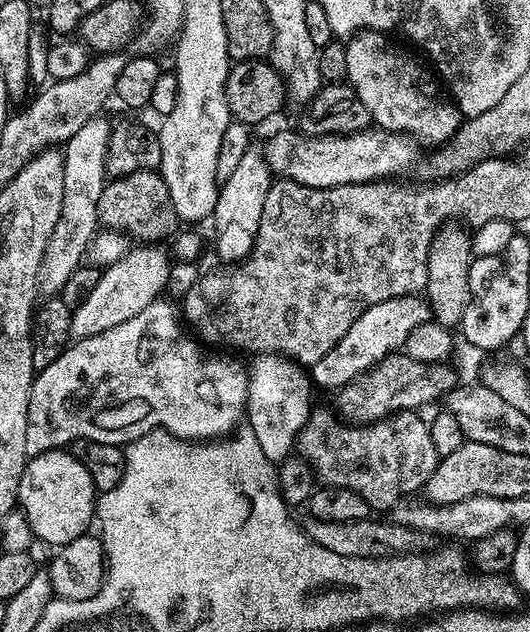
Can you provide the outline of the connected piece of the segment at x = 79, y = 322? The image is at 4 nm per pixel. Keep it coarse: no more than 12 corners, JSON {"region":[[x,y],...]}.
{"region":[[130,249],[72,309],[90,338],[166,293],[170,255]]}

